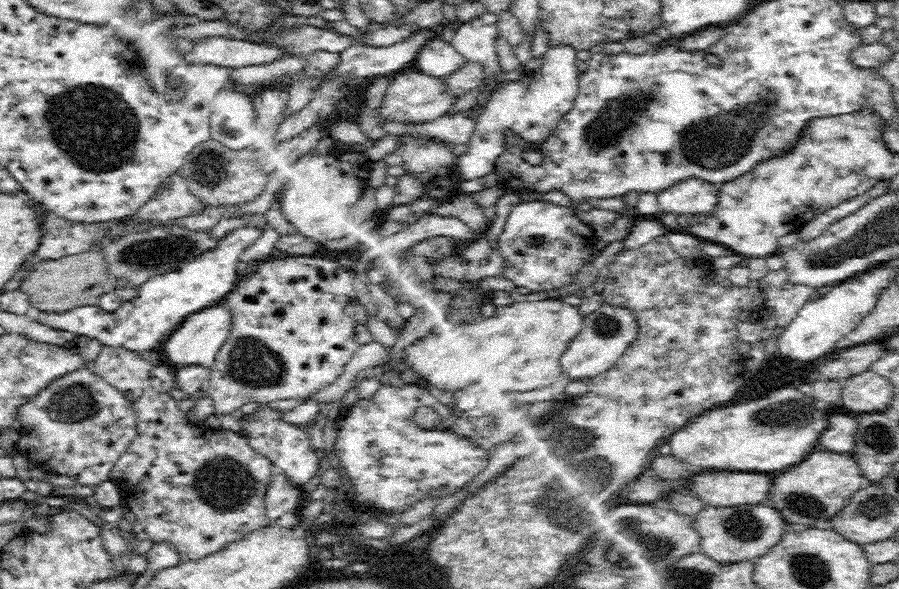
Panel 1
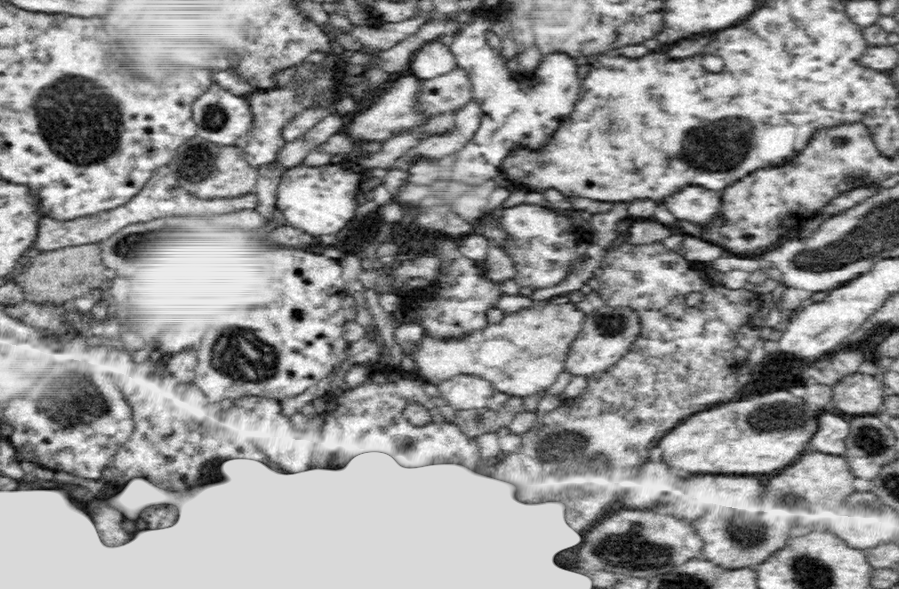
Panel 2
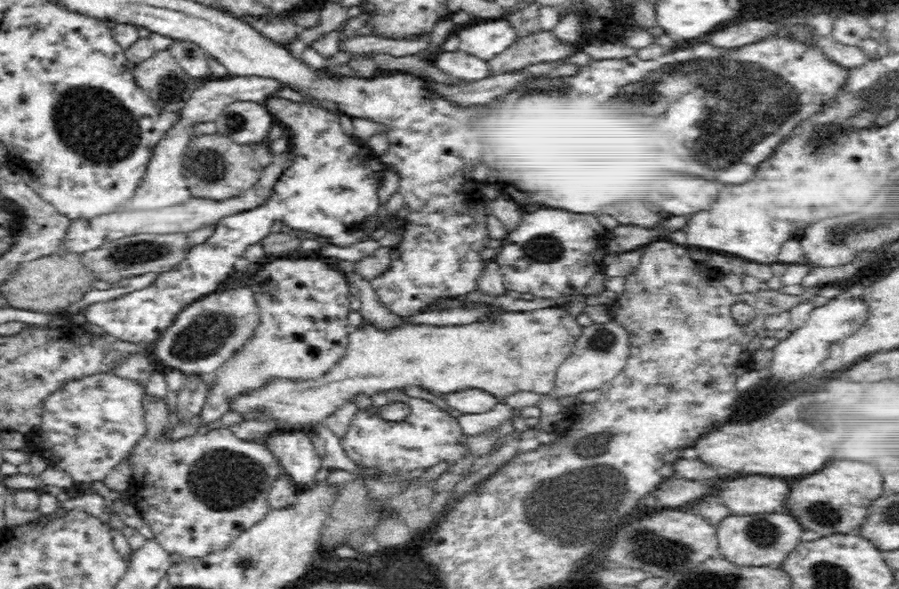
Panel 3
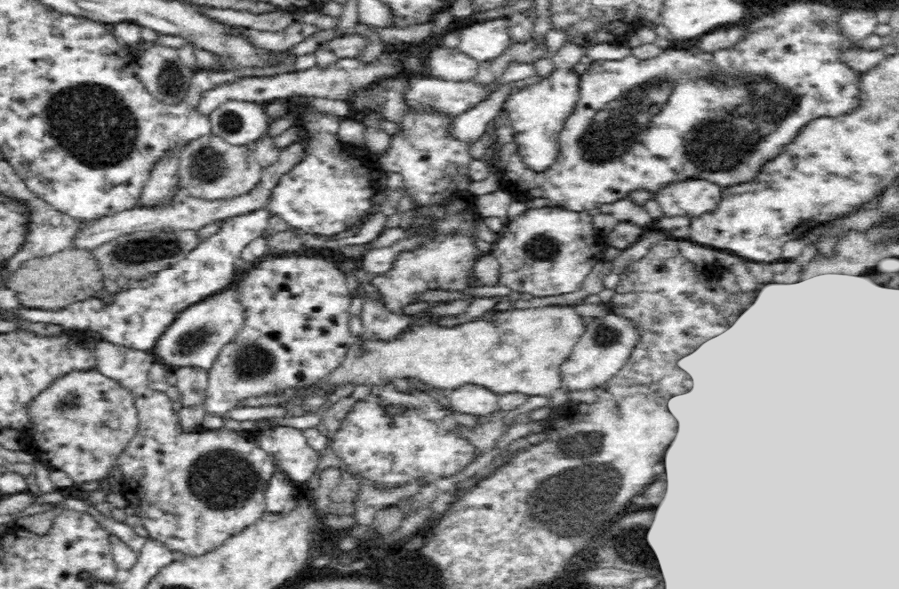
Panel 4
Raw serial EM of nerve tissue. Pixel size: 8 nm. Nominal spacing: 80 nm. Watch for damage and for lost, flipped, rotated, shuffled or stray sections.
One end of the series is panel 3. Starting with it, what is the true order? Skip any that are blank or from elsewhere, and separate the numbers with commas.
3, 4, 1, 2

